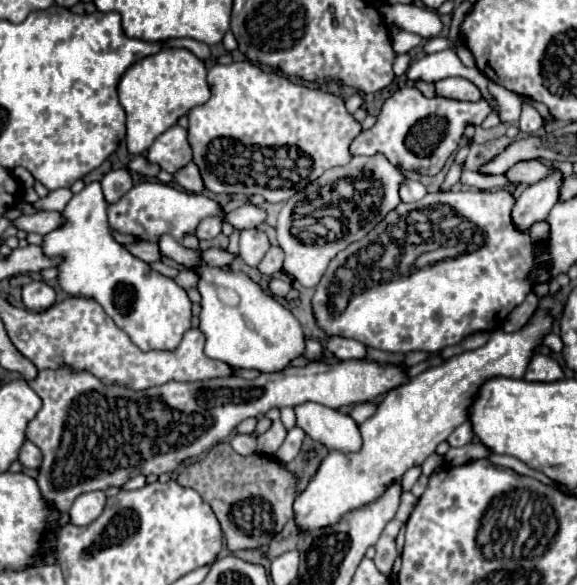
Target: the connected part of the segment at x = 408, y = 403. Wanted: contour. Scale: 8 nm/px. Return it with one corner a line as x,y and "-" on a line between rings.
537,310
527,326
519,332
507,334
497,330
491,334
485,346
453,356
445,364
429,368
411,378
409,384
387,392
387,396
377,406
377,412
359,426
363,436
361,450
331,450
323,458
307,488
295,498
293,512
299,534
307,534
313,528
333,526
345,514
377,502
393,482
401,480
409,468
421,466
435,452
439,442
447,440
447,436
467,420
467,408
477,388
487,378
523,378
535,346
541,344
541,338
549,330
551,318

